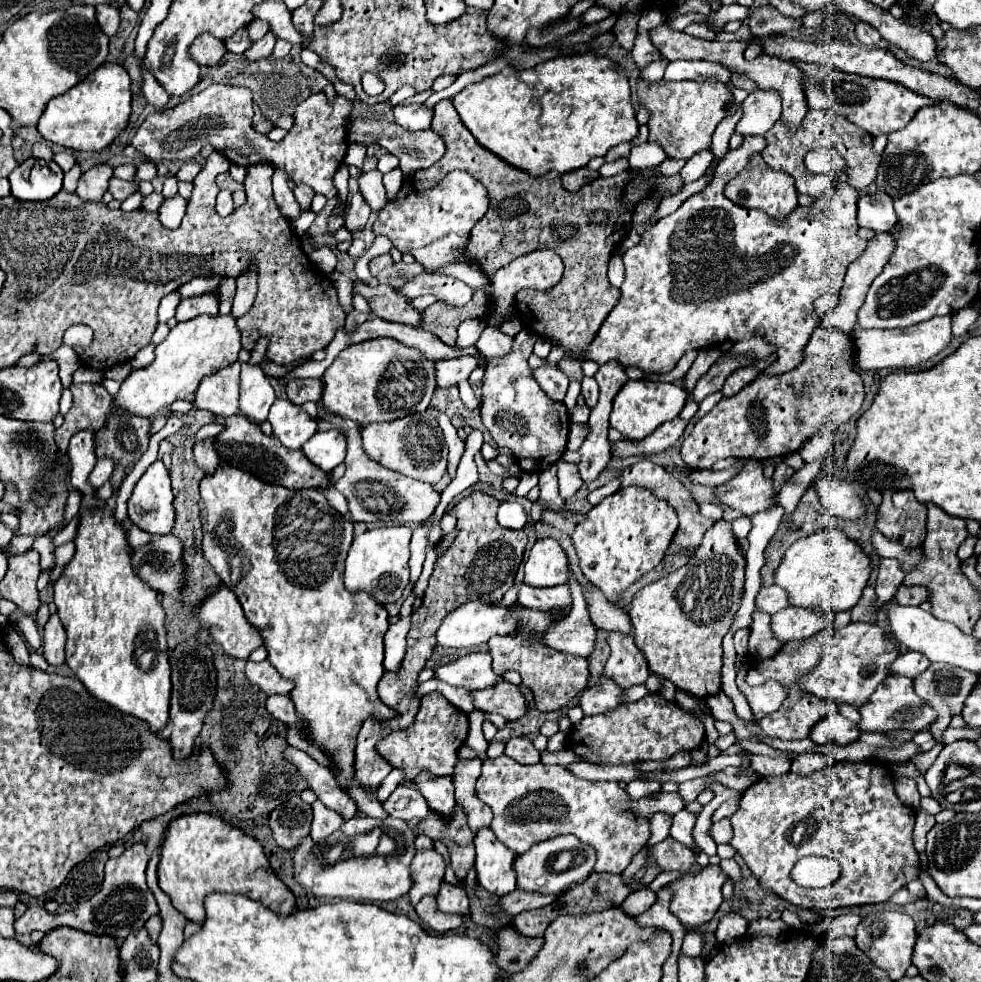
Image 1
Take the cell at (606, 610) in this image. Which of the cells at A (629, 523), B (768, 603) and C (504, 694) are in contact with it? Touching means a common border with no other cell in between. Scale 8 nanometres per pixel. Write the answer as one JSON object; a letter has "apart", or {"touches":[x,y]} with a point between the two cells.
{"A":{"touches":[604,594]},"B":"apart","C":"apart"}

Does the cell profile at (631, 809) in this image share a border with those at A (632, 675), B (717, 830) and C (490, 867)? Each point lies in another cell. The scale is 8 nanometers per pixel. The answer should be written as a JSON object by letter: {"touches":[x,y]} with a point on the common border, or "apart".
{"A":"apart","B":"apart","C":{"touches":[502,842]}}

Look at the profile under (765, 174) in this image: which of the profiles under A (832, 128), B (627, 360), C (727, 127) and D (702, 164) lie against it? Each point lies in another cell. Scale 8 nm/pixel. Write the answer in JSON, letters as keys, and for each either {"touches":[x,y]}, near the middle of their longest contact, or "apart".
{"A":{"touches":[781,170]},"B":{"touches":[745,206]},"C":"apart","D":"apart"}

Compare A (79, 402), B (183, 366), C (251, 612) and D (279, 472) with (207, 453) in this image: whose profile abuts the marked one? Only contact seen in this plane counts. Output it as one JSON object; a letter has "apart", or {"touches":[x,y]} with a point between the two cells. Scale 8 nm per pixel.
{"A":"apart","B":"apart","C":{"touches":[214,470]},"D":{"touches":[217,450]}}

